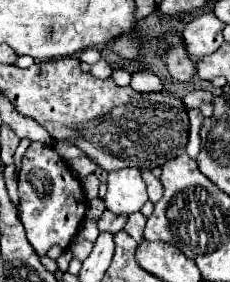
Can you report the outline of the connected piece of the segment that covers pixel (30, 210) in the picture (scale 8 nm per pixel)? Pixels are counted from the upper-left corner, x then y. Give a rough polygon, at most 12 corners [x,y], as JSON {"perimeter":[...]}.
{"perimeter":[[28,146],[20,220],[36,254],[68,248],[86,214],[52,146]]}

